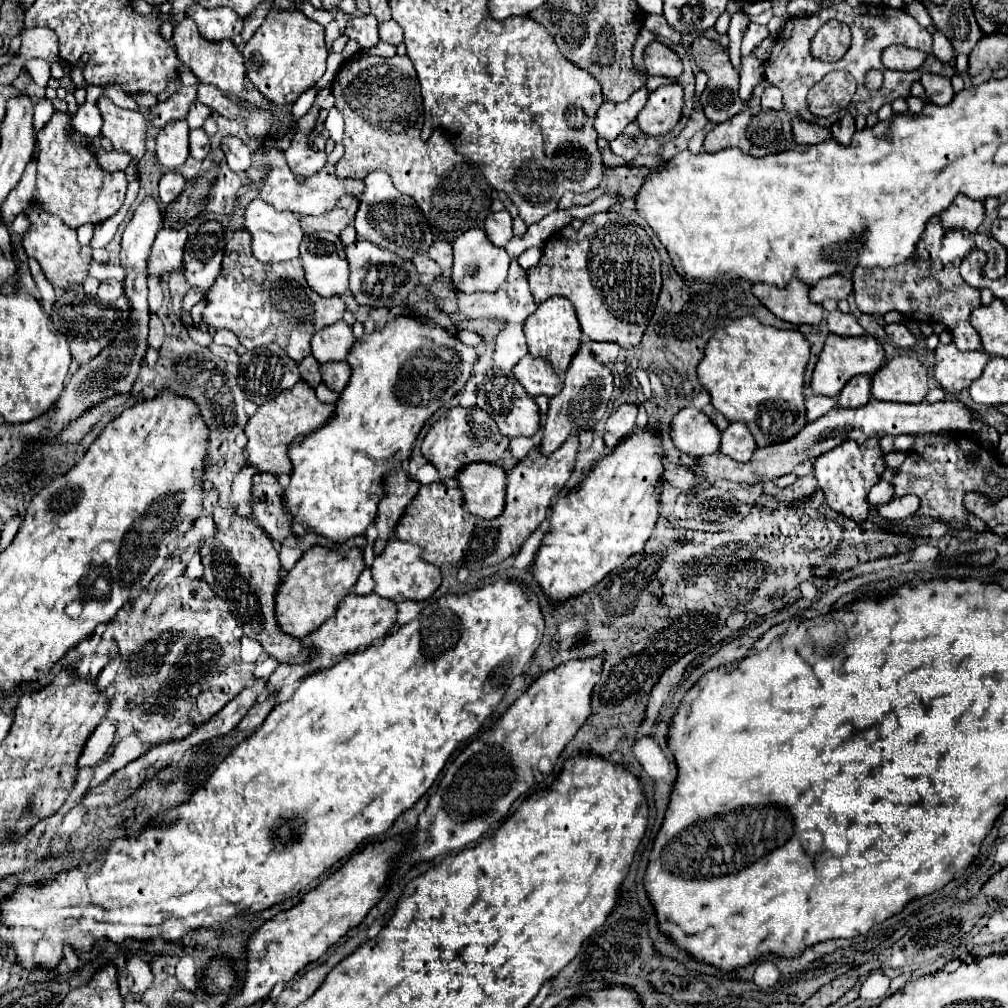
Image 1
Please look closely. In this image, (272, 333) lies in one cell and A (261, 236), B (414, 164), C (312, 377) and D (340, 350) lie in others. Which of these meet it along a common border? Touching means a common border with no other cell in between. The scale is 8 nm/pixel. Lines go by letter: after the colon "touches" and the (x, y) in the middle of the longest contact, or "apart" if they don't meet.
A: touches (259, 260)
B: apart
C: touches (304, 358)
D: touches (320, 330)

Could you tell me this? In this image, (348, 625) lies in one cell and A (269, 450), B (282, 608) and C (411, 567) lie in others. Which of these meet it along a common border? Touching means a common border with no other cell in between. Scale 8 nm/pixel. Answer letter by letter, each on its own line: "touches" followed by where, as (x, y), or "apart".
A: apart
B: touches (333, 615)
C: touches (385, 597)

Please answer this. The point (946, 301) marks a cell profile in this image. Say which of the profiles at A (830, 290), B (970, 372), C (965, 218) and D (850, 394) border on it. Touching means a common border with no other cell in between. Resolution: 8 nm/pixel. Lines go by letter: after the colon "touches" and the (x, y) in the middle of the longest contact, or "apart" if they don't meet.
A: touches (852, 283)
B: touches (966, 350)
C: touches (952, 229)
D: apart

